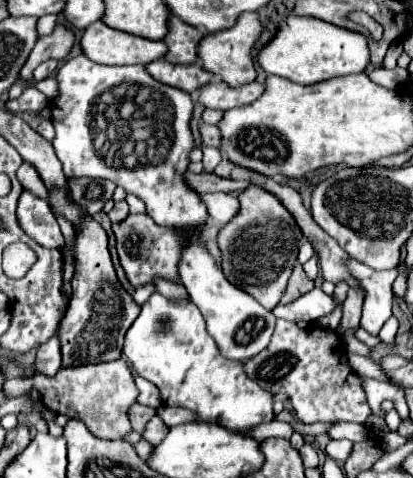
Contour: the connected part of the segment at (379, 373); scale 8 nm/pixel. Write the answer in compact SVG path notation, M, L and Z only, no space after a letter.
M349 353L349 363L351 363L351 369L363 377L373 377L373 379L379 379L379 381L385 381L385 383L393 383L387 373L383 373L383 367L379 367L379 363L371 361L369 357L361 357L361 355L355 355L355 353Z

